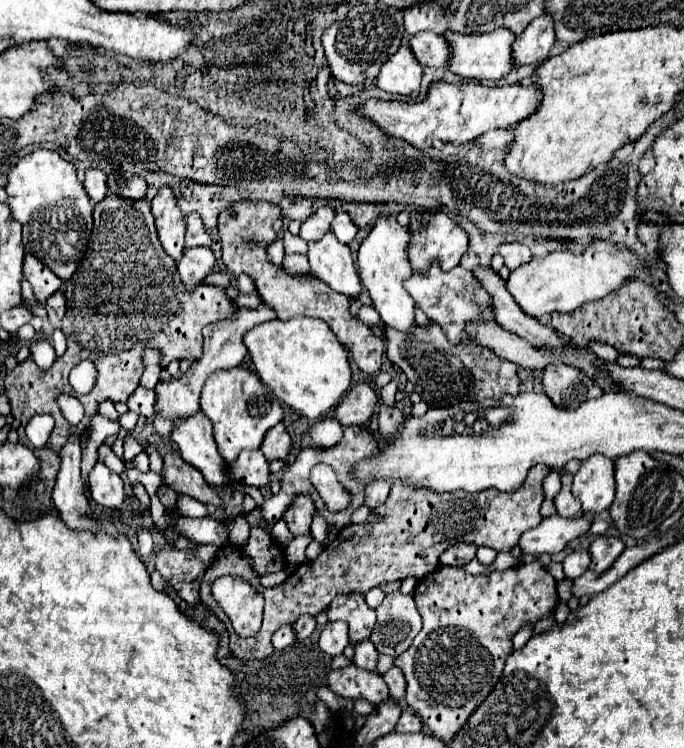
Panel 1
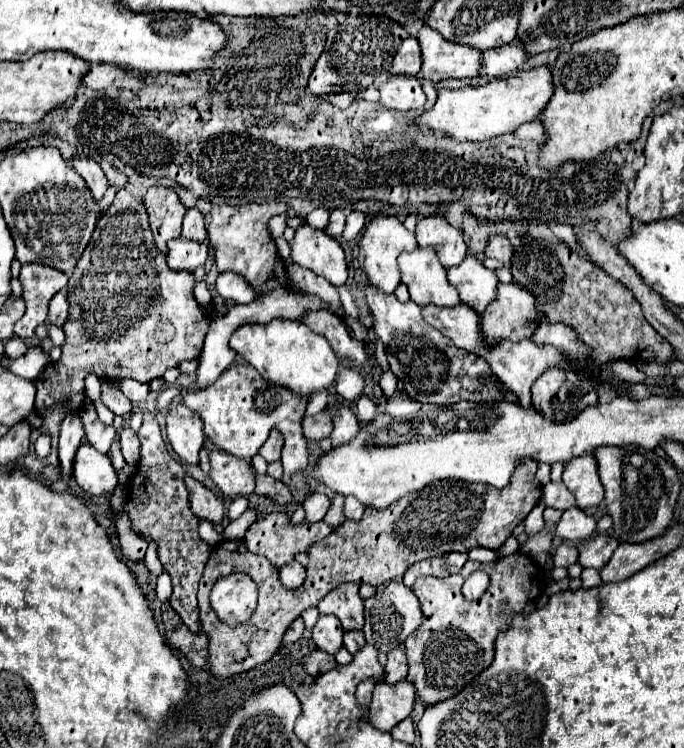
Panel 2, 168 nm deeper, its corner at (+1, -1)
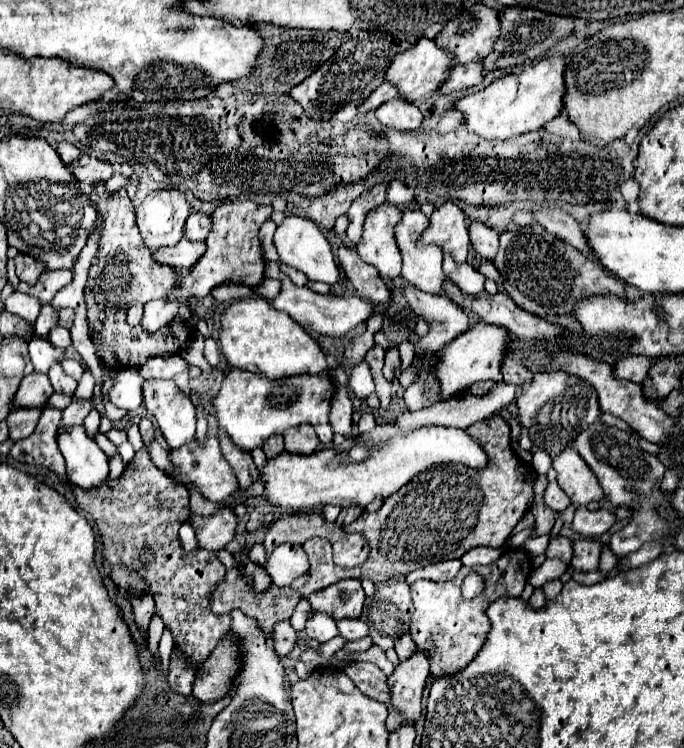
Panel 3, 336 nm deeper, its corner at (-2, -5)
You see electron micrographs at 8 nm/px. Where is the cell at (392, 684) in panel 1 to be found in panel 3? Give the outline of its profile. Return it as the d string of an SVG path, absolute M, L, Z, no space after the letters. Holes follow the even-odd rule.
M402 636L400 640L396 640L396 648L394 650L398 654L398 660L404 662L416 652L416 644L414 644L414 640L410 636Z

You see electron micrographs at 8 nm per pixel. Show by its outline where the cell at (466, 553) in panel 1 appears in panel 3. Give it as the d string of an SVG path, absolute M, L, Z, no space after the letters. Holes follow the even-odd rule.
M444 560L444 562L432 564L428 568L420 568L420 570L410 572L406 576L406 582L408 584L414 584L420 578L428 578L432 582L446 582L446 580L452 580L458 574L460 568L462 568L462 562L460 560Z

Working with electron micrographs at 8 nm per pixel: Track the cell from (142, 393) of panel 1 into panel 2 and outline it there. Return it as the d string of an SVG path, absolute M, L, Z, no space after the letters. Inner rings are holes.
M233 364L209 388L195 394L183 392L181 402L201 416L205 434L219 450L243 460L251 460L265 444L271 428L277 428L284 438L280 459L284 470L283 480L291 480L295 472L307 468L307 440L301 432L301 418L307 408L307 396L299 396L285 386L263 380L253 366Z

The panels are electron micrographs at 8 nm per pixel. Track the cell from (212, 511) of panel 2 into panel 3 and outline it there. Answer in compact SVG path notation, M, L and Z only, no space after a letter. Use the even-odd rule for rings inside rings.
M218 508L212 516L190 514L186 522L196 530L200 548L208 548L214 552L226 548L236 530L236 514L230 508Z

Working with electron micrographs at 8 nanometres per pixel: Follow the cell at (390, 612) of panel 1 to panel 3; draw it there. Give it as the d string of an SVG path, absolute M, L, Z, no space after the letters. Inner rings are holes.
M406 582L378 586L372 598L366 598L362 620L370 628L372 644L382 650L394 648L394 642L410 632L412 596Z

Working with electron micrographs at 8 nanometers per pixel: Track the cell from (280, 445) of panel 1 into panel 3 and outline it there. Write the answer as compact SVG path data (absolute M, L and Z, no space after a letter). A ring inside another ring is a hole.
M272 434L262 450L264 450L264 454L268 456L268 460L278 458L278 456L284 452L284 438L282 438L282 434Z

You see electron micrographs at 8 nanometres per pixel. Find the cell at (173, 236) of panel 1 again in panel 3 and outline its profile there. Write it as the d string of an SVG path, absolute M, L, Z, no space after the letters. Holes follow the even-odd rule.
M156 190L136 208L138 228L150 252L162 246L174 246L184 236L184 224L190 214L186 196L180 190Z

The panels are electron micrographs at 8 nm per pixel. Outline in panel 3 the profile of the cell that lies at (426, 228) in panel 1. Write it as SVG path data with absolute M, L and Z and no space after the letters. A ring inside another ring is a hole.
M446 202L440 208L436 208L430 216L428 228L422 232L420 238L426 244L440 246L442 252L448 252L456 264L466 262L470 246L468 226L464 212L456 204Z

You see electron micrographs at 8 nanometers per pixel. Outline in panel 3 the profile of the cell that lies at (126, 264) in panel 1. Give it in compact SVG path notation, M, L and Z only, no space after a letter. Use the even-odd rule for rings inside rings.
M98 184L92 190L92 202L98 204L98 214L104 214L102 240L100 240L96 258L90 266L88 282L84 288L88 320L90 320L90 326L94 328L92 342L94 342L98 360L110 370L120 370L120 366L140 368L154 356L166 358L166 356L180 354L188 346L190 338L178 338L174 328L192 328L188 322L174 320L162 326L154 334L146 332L142 326L130 326L126 322L126 304L132 304L132 302L146 304L154 300L154 296L166 298L170 296L170 292L178 288L178 276L174 268L154 264L156 260L152 258L152 252L142 242L142 236L136 224L136 210L126 190L120 190L108 196L104 188Z

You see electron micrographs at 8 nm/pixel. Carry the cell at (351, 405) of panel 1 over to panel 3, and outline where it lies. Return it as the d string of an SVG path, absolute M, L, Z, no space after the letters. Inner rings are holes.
M300 424L298 428L290 428L288 432L284 432L284 442L286 452L290 454L312 454L320 446L312 424Z

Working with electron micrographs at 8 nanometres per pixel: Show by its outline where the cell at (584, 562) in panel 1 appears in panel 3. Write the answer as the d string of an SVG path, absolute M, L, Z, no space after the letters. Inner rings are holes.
M554 538L550 544L548 544L548 550L546 550L546 556L548 558L558 558L566 564L570 564L574 552L572 552L572 542L568 538Z

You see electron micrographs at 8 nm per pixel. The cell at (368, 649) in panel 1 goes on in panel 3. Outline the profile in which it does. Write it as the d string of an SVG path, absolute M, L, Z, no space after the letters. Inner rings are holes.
M340 620L338 630L344 640L360 640L368 636L368 626L362 620Z

